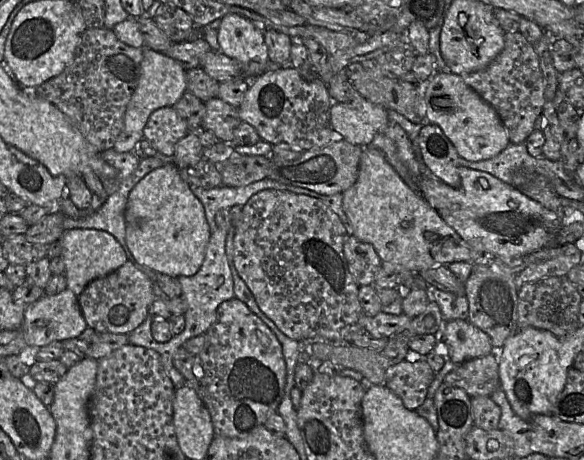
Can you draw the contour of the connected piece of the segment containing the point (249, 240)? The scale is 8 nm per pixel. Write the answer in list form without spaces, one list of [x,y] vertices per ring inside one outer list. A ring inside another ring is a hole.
[[[265,189],[254,194],[247,203],[242,206],[242,215],[234,232],[234,265],[241,279],[252,292],[260,310],[288,337],[313,344],[316,341],[331,341],[332,344],[351,344],[352,334],[355,332],[367,332],[359,323],[364,315],[358,293],[359,287],[350,273],[344,256],[344,243],[350,235],[349,228],[343,224],[339,216],[327,205],[317,198],[307,195],[295,194],[286,190]]]

